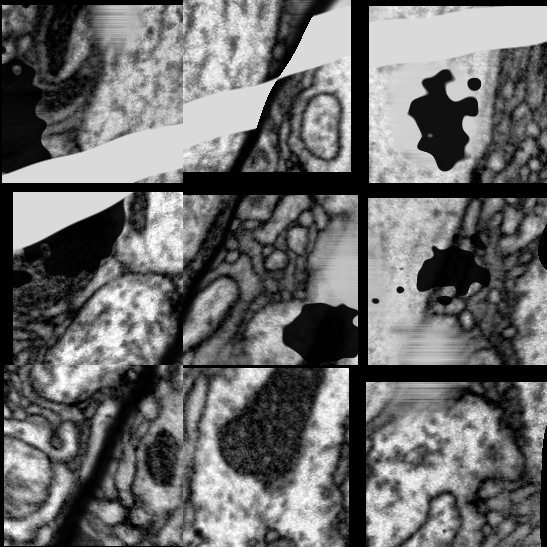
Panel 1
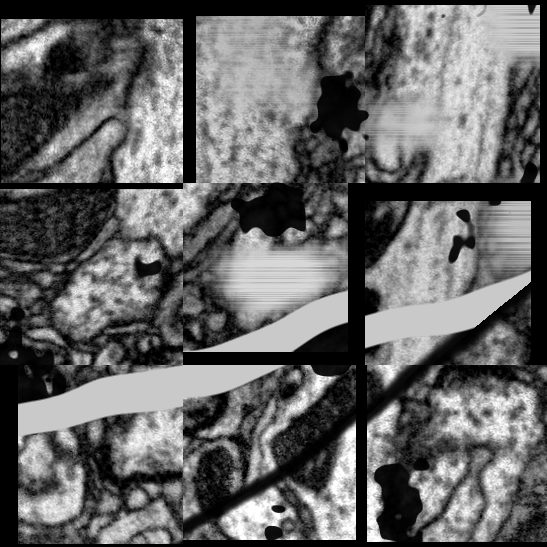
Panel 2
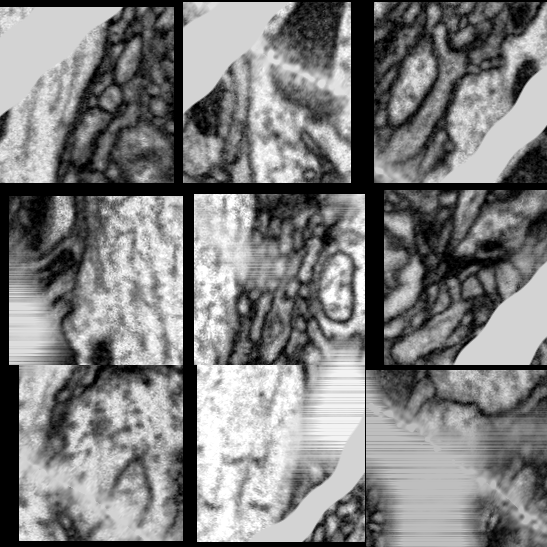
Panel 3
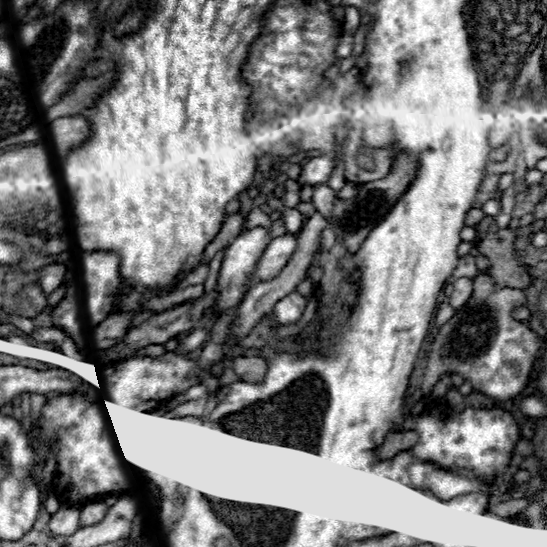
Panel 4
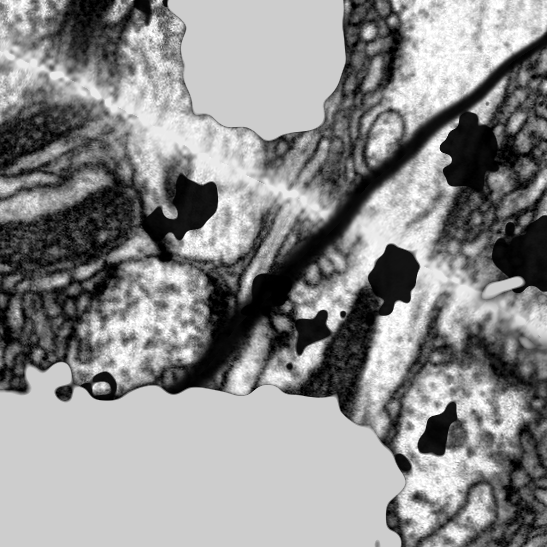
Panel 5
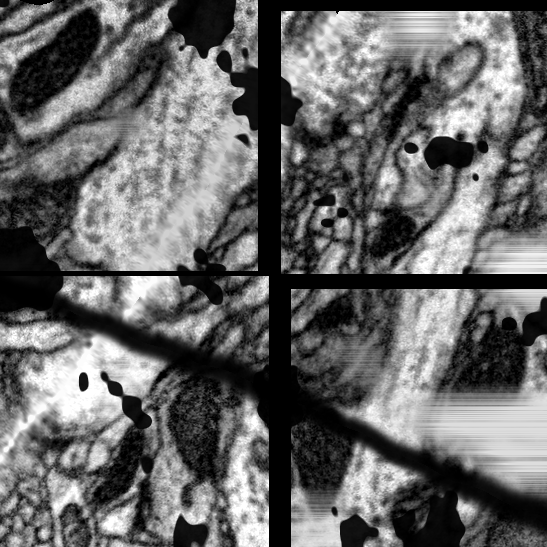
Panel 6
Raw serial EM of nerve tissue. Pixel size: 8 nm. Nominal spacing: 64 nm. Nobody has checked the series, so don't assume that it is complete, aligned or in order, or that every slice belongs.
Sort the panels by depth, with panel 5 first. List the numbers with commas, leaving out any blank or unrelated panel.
5, 1, 3, 2, 4, 6

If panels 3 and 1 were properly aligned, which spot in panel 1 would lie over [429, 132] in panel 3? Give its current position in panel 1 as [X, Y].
[221, 349]

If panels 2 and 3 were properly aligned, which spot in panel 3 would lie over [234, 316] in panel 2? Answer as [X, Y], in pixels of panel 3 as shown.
[398, 130]

